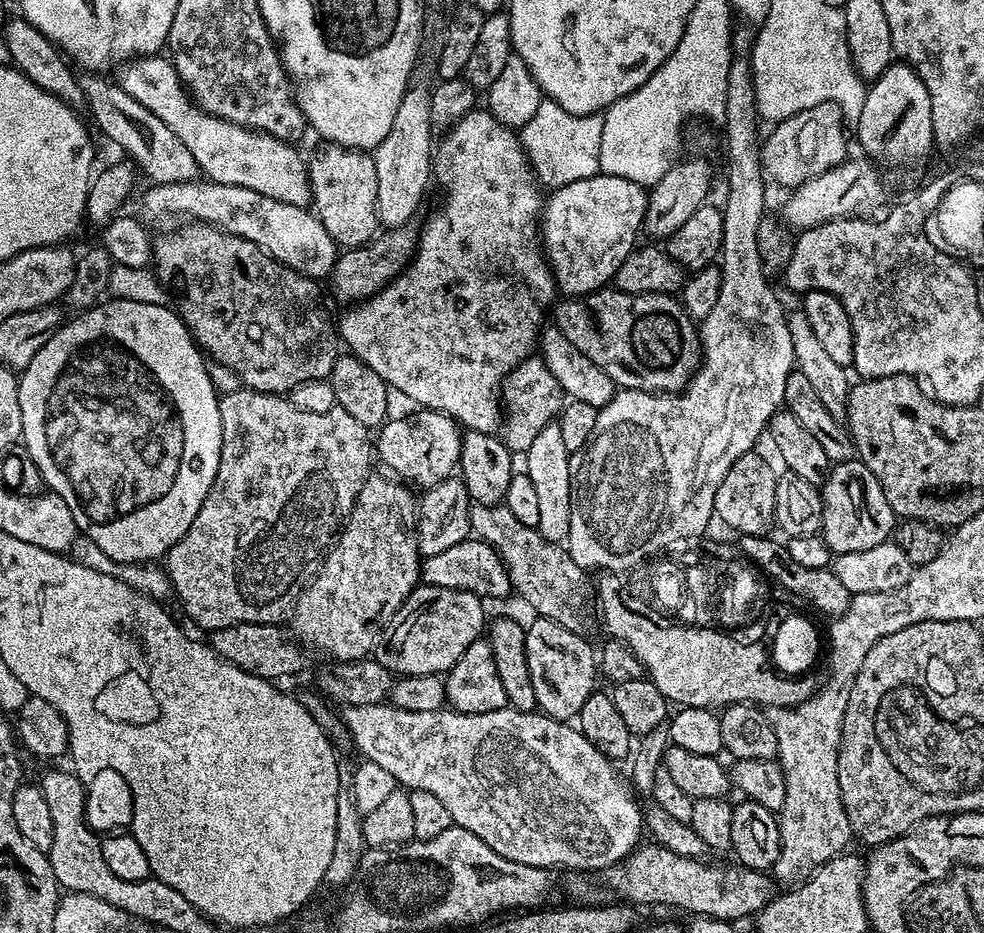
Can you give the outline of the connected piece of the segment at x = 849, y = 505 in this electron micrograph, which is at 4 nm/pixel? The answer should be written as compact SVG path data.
M853 458L841 464L832 464L819 491L822 504L819 535L823 536L826 546L833 554L870 550L870 546L885 543L893 535L898 517L890 502L886 502L886 494L878 478L870 474L870 470L860 459Z

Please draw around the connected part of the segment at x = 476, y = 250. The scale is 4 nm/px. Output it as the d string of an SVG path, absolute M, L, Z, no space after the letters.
M473 110L462 117L458 123L447 129L444 141L437 143L434 148L434 168L441 172L440 184L444 187L444 205L424 224L424 229L418 232L418 243L410 263L395 279L389 281L376 295L369 297L355 306L349 307L348 313L338 320L338 336L351 355L356 356L378 378L382 378L393 393L401 392L408 400L413 400L416 406L424 410L445 412L452 417L461 429L470 432L495 433L502 424L502 408L498 403L498 389L504 379L517 368L522 361L533 355L538 344L538 337L545 323L544 312L536 305L536 296L532 292L557 291L556 281L546 260L536 260L536 256L528 256L524 252L524 244L528 244L528 220L538 220L542 208L541 189L538 187L536 173L529 164L528 155L521 144L521 137L513 129L506 127L498 118L494 118L487 110Z

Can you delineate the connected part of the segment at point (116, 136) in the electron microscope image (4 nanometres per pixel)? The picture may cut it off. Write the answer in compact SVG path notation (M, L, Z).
M91 70L85 71L83 75L79 77L80 88L84 91L84 101L87 108L92 110L92 118L100 127L101 134L110 143L117 144L129 156L125 157L143 175L145 172L149 176L152 184L181 184L195 180L201 175L200 167L194 160L194 154L190 154L190 150L186 150L182 138L178 138L178 134L174 134L174 130L170 130L170 126L166 126L166 122L162 122L162 118L150 114L150 110L146 110L146 106L142 106L142 102L134 102L134 98L130 98L130 94L126 94L126 90L122 90L119 83L112 81L111 84L106 78L107 75L97 74Z

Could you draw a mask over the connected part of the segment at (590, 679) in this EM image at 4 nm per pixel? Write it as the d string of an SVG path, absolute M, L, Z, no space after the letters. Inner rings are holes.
M539 618L526 631L525 654L530 678L533 679L534 694L537 695L536 707L545 716L553 716L565 722L579 717L582 702L597 691L598 652L588 645L585 637L571 633L558 622Z

